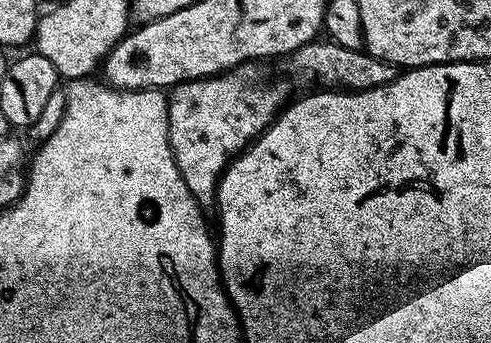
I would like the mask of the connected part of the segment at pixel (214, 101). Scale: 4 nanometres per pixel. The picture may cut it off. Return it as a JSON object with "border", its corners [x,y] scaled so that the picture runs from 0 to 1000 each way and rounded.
{"border":[[[489,192],[422,233],[381,233],[346,259],[340,283],[344,426],[377,519],[377,542],[399,571],[440,557],[456,490],[530,397],[578,312],[576,257],[550,245],[519,192]]]}

